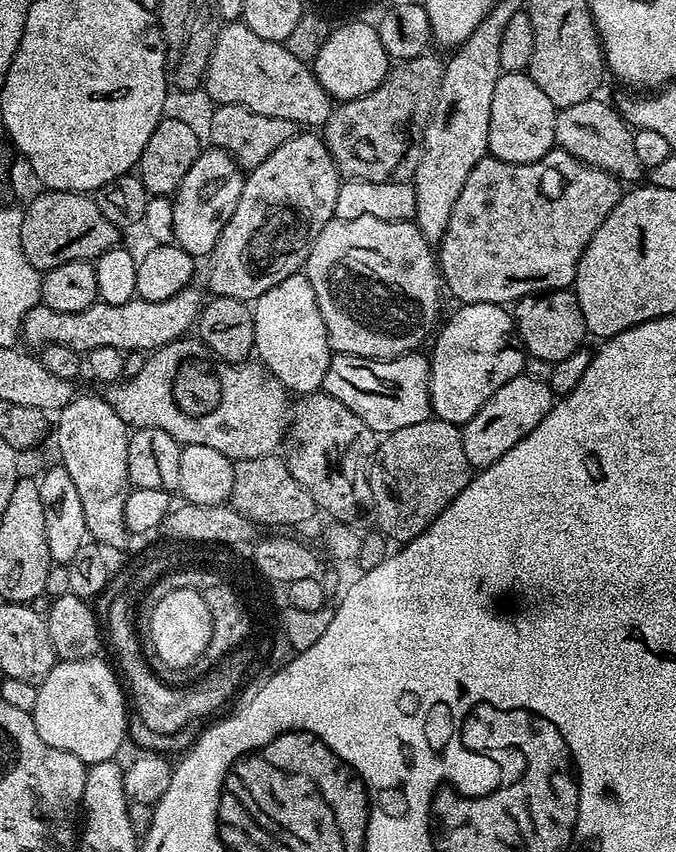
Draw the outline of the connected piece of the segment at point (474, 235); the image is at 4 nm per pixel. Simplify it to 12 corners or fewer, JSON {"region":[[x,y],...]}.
{"region":[[484,155],[438,243],[460,304],[576,283],[622,184]]}

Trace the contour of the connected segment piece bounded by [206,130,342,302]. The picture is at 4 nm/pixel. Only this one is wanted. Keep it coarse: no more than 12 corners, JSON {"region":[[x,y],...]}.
{"region":[[317,133],[245,175],[206,260],[254,302],[305,267],[342,177]]}

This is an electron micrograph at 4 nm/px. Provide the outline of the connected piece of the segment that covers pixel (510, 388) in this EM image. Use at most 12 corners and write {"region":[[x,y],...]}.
{"region":[[516,376],[463,425],[474,470],[518,446],[552,408],[545,381]]}

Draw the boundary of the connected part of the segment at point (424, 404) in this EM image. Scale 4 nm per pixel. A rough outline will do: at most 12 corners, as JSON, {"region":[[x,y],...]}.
{"region":[[423,351],[333,355],[323,391],[377,434],[432,416]]}

